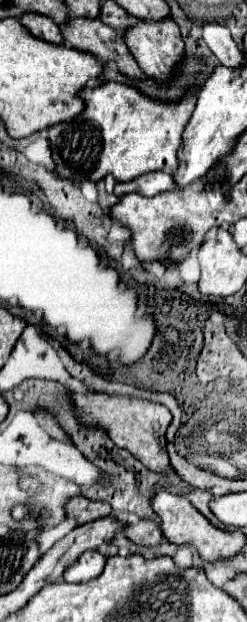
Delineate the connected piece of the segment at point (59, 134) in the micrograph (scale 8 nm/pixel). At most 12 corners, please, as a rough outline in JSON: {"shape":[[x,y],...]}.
{"shape":[[130,85],[82,89],[48,129],[60,179],[176,171],[196,105]]}

